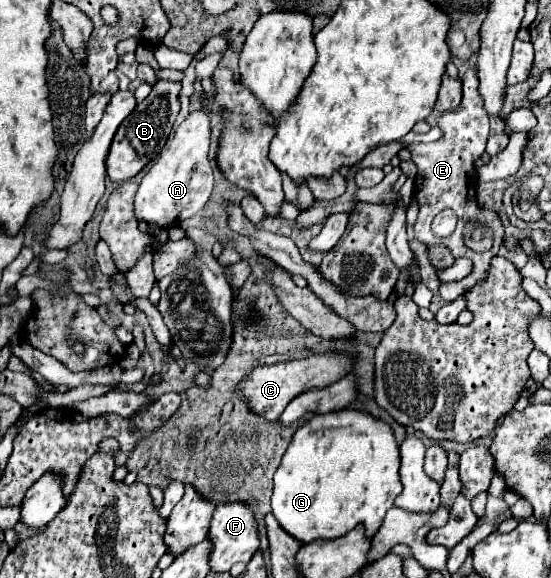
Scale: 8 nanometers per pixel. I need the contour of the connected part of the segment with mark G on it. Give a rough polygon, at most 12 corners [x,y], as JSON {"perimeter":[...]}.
{"perimeter":[[364,411],[306,419],[274,475],[272,513],[308,543],[400,493],[390,425]]}

